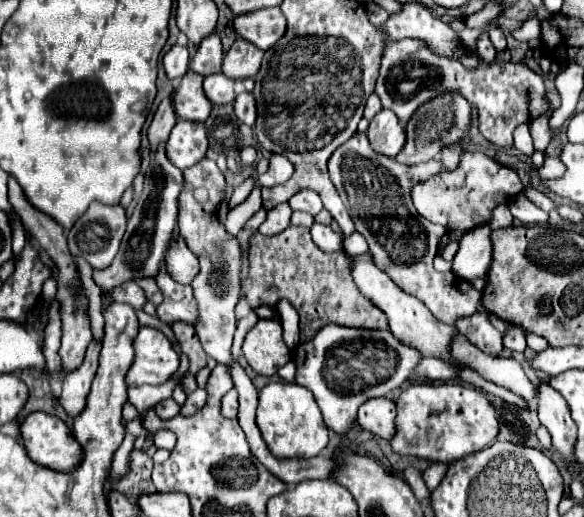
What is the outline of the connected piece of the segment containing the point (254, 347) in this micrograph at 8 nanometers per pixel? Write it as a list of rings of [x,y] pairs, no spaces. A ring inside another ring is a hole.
[[[260,319],[244,337],[242,353],[258,375],[276,375],[290,361],[290,351],[282,339],[278,319]]]

